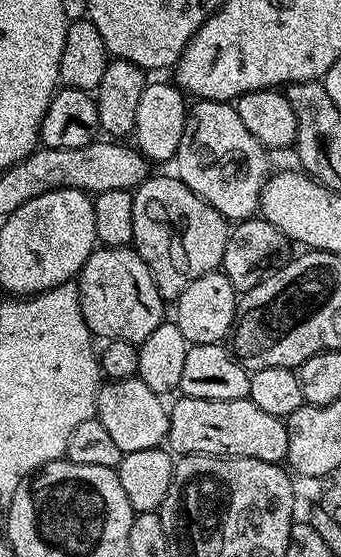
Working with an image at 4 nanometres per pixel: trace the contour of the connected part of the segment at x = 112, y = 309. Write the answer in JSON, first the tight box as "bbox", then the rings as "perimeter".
{"bbox":[78,248,165,343],"perimeter":[[[135,248],[93,249],[86,263],[80,268],[78,284],[82,315],[88,329],[97,338],[139,343],[165,320],[165,298],[161,297],[150,275],[150,267],[136,254]]]}

